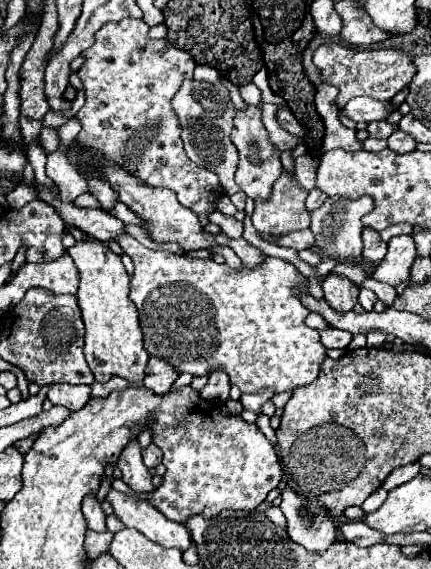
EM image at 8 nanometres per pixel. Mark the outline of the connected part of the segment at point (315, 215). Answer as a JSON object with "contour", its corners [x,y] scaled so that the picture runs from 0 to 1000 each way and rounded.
{"contour":[[[840,344],[840,348],[756,348],[752,359],[724,373],[724,394],[719,404],[733,415],[733,443],[742,443],[747,450],[766,450],[766,453],[784,453],[794,460],[831,453],[840,446],[840,380],[849,373],[863,369],[863,348]]]}

